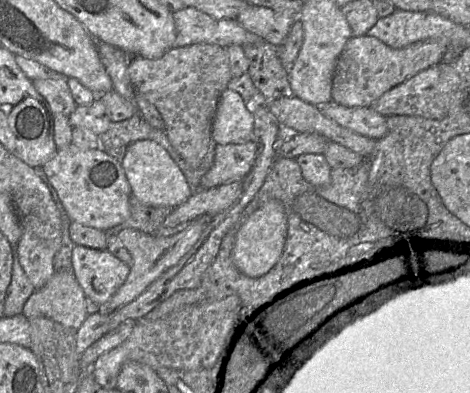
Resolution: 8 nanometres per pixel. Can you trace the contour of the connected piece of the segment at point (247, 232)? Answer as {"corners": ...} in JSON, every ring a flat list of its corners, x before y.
{"corners":[[270,200,247,217,239,226,232,251,236,268,246,276,266,274,281,257,287,237,287,217,283,205]]}

